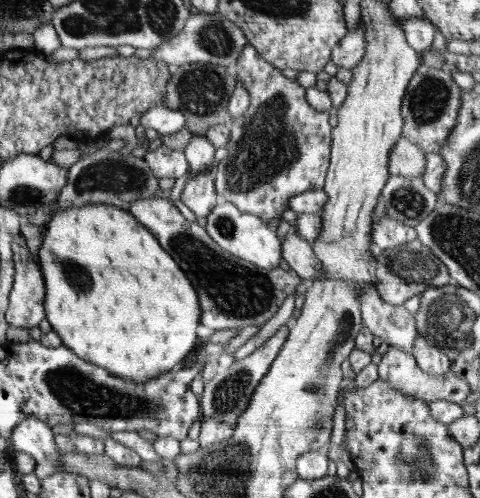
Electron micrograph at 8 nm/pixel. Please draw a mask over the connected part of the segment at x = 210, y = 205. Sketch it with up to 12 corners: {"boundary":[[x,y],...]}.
{"boundary":[[210,169],[190,175],[179,199],[207,218],[219,203]]}

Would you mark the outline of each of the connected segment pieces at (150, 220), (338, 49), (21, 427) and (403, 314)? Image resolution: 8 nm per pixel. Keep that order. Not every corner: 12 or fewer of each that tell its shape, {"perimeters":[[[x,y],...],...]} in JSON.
{"perimeters":[[[172,202],[135,216],[177,261],[209,329],[262,326],[300,284],[226,252]],[[362,23],[332,50],[338,68],[353,70],[364,57]],[[28,415],[11,432],[40,481],[62,471],[51,426]],[[361,292],[362,320],[374,337],[412,354],[418,329],[404,305]]]}

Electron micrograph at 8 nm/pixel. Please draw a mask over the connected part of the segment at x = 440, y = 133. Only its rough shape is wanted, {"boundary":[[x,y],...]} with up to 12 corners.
{"boundary":[[422,62],[401,103],[401,137],[440,153],[461,89]]}

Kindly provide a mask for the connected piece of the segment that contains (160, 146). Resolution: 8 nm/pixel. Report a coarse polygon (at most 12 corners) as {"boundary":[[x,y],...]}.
{"boundary":[[155,141],[143,157],[154,176],[190,173],[185,153]]}

